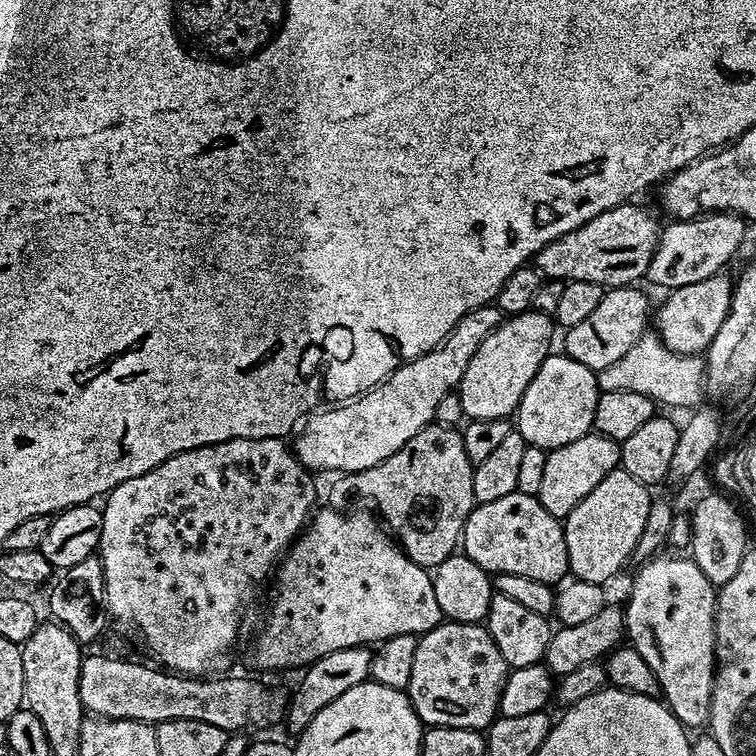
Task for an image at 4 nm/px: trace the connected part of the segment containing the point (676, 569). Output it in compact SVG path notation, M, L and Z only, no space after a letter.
M657 554L653 556L652 559L645 560L643 564L635 569L636 577L633 578L632 589L628 592L628 604L625 603L623 605L624 631L627 639L630 641L631 647L636 648L638 654L642 654L646 666L650 666L663 703L667 704L668 708L678 718L678 722L684 725L685 729L693 730L692 728L705 727L705 725L708 724L708 715L710 714L710 706L712 705L712 687L716 681L716 598L718 592L713 584L708 581L706 574L702 574L702 570L698 570L698 566L687 555L668 555L669 554Z

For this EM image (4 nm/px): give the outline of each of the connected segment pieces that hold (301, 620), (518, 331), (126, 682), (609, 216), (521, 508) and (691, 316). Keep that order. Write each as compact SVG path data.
M331 506L322 508L304 525L303 532L296 537L291 548L284 553L278 567L275 569L276 593L272 596L272 609L268 612L268 625L261 630L260 637L256 640L256 649L252 652L252 656L256 659L256 664L260 668L297 668L297 670L300 670L326 654L334 654L334 650L346 650L350 646L358 646L359 644L376 646L379 640L392 640L395 636L419 638L424 633L434 630L445 619L442 610L438 606L438 598L434 598L432 572L420 564L414 563L405 554L403 548L396 543L387 527L371 511L368 511L369 513L356 512L360 510L341 510Z
M535 310L501 319L482 346L474 350L474 358L470 358L470 366L466 366L466 374L460 379L460 408L468 420L508 418L515 413L526 386L530 386L534 374L538 374L542 362L553 351L552 328L553 317Z
M85 655L80 662L80 697L85 713L105 720L137 720L153 726L167 720L210 722L210 726L218 726L218 730L229 734L248 730L244 728L251 724L256 728L264 728L267 724L276 724L279 720L281 723L285 719L289 697L276 688L263 688L256 680L247 680L244 676L228 676L229 674L220 674L215 678L197 678L151 667L135 664L132 660L119 660L116 656Z
M629 202L619 204L610 210L602 210L598 218L590 218L578 230L570 230L570 234L562 234L562 238L554 238L534 258L534 267L549 280L563 280L565 282L598 282L598 286L604 289L627 288L635 285L636 280L643 281L648 275L650 258L654 258L654 250L658 246L660 237L661 221L656 221L656 216L648 208L636 204L640 202Z
M515 491L497 501L476 504L464 524L460 546L489 574L518 574L553 586L569 575L563 523L542 506L537 496Z
M724 274L711 276L691 286L671 289L665 295L668 297L654 312L654 332L669 350L687 356L707 353L710 342L714 342L714 334L718 334L718 326L726 322L726 314L730 310L734 284L726 277Z

